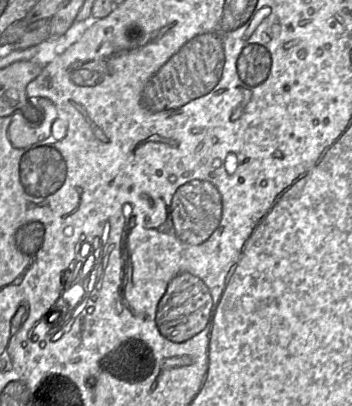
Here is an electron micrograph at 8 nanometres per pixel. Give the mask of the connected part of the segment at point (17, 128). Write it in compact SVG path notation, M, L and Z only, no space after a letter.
M34 97L28 100L32 104L30 111L13 113L8 127L8 137L16 148L24 148L45 140L56 142L66 135L68 119L65 112L58 109L50 100Z

